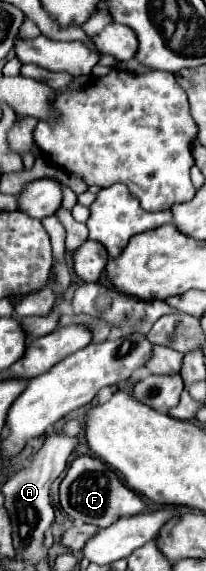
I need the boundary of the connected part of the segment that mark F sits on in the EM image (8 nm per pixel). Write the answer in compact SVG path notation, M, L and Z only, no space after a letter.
M80 456L72 460L64 480L60 482L60 504L76 522L88 522L98 528L108 528L122 516L132 516L146 510L144 500L134 490L126 488L114 470L92 456Z

